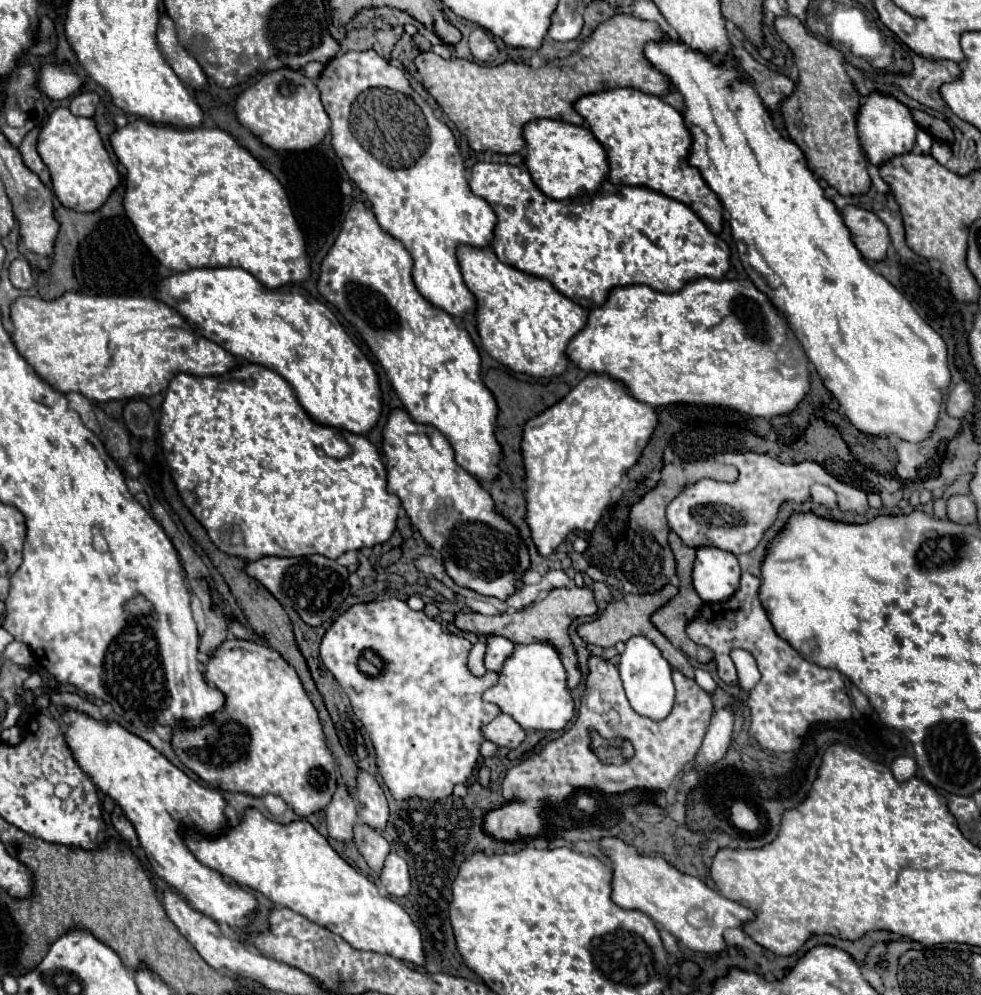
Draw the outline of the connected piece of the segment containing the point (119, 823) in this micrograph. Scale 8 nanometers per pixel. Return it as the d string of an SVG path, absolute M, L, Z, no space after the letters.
M112 814L112 826L116 828L116 832L132 846L136 848L138 846L138 836L136 836L136 830L132 826L132 822L124 816L124 814Z

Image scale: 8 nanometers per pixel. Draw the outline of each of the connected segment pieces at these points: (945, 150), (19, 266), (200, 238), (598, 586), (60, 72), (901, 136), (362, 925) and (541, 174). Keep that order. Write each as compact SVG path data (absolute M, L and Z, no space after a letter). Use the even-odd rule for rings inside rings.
M934 140L934 146L932 146L932 152L930 152L942 166L952 158L952 150L948 144L942 144L942 142L936 142Z
M16 258L10 264L10 282L14 284L14 288L20 288L20 290L32 288L32 284L34 284L32 270L24 258Z
M134 120L110 136L114 154L128 170L124 210L152 256L174 272L190 268L244 268L268 288L304 282L310 278L304 234L296 226L288 196L268 172L228 132L212 128L180 130Z
M594 582L592 590L594 590L594 596L596 596L596 600L598 600L598 602L604 602L604 604L614 602L614 596L612 596L610 588L608 588L604 582Z
M46 64L40 72L38 86L54 100L64 100L82 88L82 78L68 66Z
M874 92L870 98L864 100L860 114L858 114L858 136L860 136L862 148L868 156L868 162L872 166L880 168L894 156L912 152L914 144L916 144L916 132L918 132L918 126L912 120L908 108L904 104L900 104L896 98Z
M250 808L238 826L224 830L218 838L186 830L184 840L192 854L208 868L218 870L240 886L262 892L276 906L290 908L310 922L332 930L350 946L424 966L420 930L408 912L398 902L382 896L372 880L344 862L308 820L284 826L270 822L258 810Z
M532 120L524 126L526 168L534 184L554 200L596 194L608 176L608 156L596 136L584 128L560 120Z

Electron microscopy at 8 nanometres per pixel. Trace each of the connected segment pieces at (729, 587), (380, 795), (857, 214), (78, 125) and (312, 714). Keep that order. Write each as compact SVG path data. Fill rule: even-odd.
M700 548L694 562L694 588L704 602L726 602L740 586L738 558L720 548Z
M366 772L358 774L356 800L360 804L360 820L366 826L382 832L388 824L388 802L386 802L384 790L374 780L374 776Z
M846 206L842 210L842 218L852 234L856 248L862 252L864 258L868 260L886 258L890 236L888 236L886 224L876 214L858 206Z
M84 90L76 94L70 102L70 110L60 106L50 114L38 138L38 154L42 156L44 164L50 170L54 194L66 208L72 208L76 212L98 210L112 194L112 190L120 184L120 174L112 164L106 148L102 146L102 138L100 132L96 130L94 120L80 118L80 116L94 116L98 102L100 98L96 92Z
M226 640L216 652L212 652L204 678L224 692L226 706L196 730L180 728L174 732L172 748L184 766L220 790L244 792L258 798L266 794L280 796L300 818L324 810L336 792L336 764L326 746L316 708L292 666L288 666L288 662L266 644L252 640Z

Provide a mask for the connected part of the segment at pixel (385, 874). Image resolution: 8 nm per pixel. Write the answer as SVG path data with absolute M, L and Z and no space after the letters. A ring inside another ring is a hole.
M392 852L386 858L384 870L380 874L380 882L390 896L404 898L410 890L410 872L408 872L408 864L404 862L404 858Z

